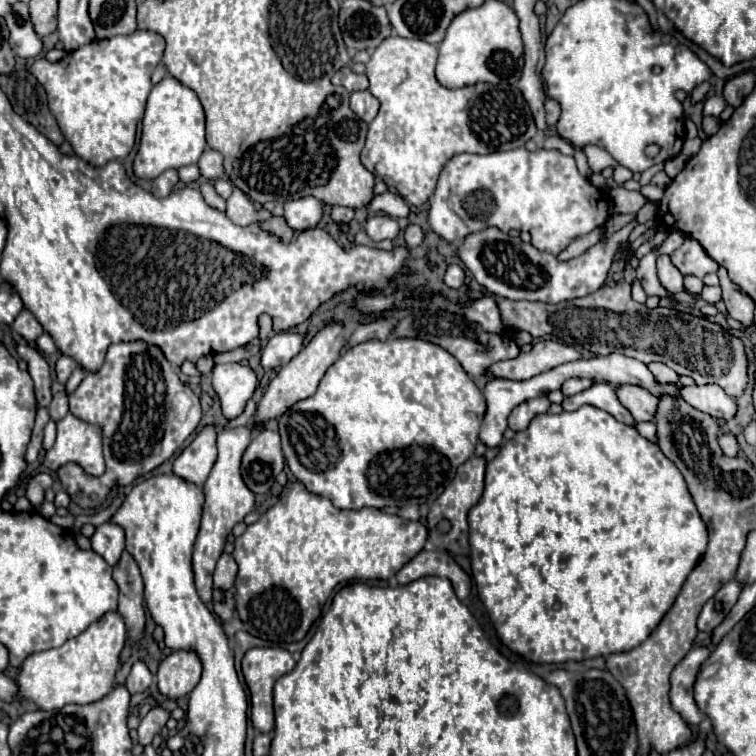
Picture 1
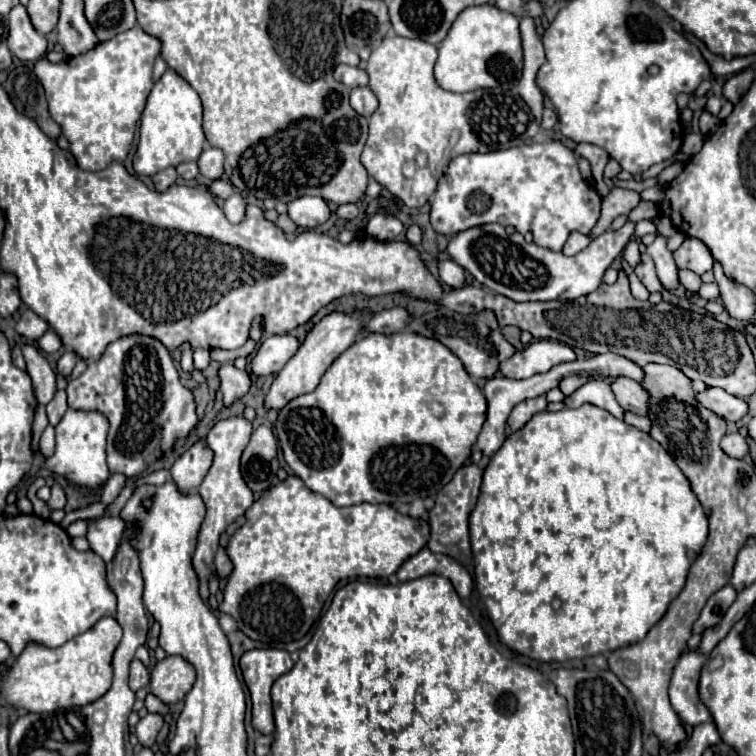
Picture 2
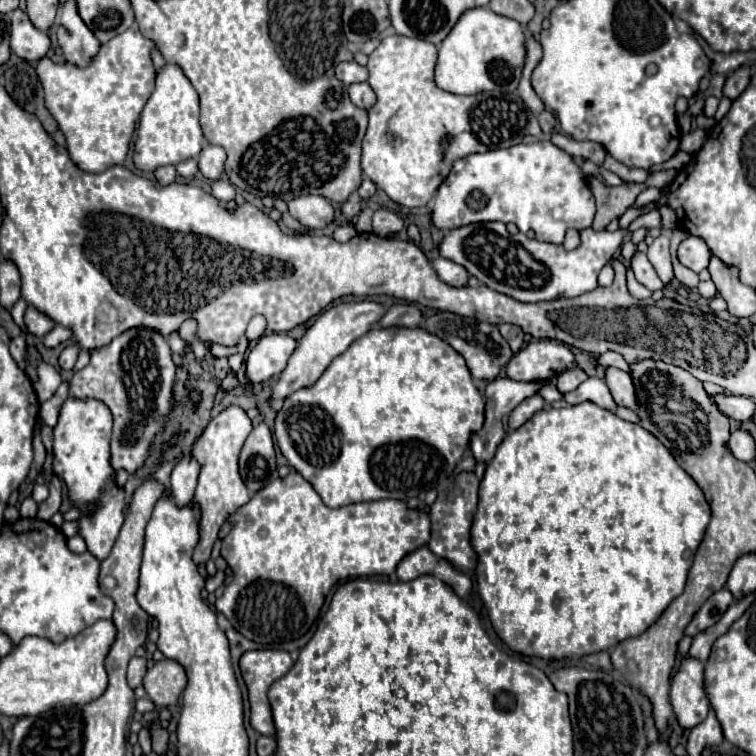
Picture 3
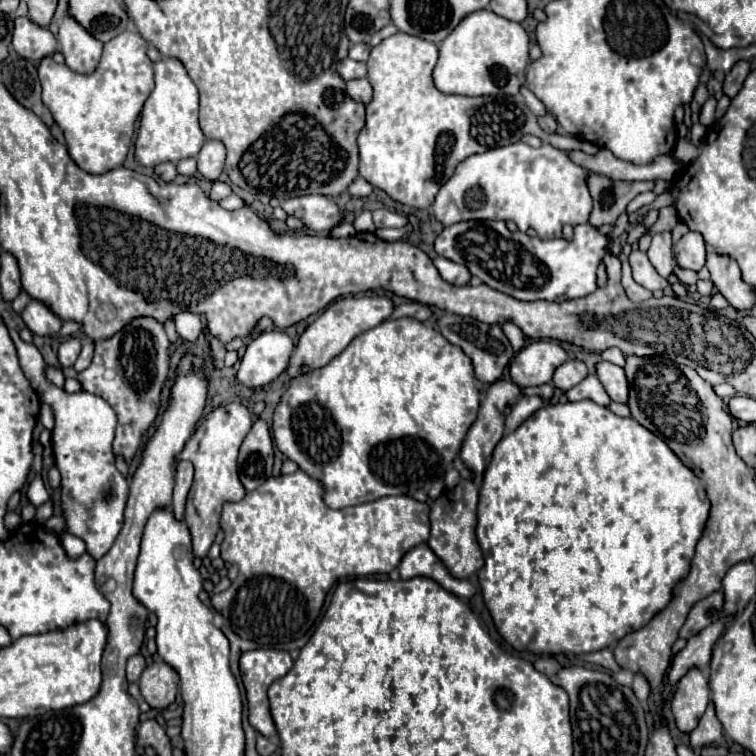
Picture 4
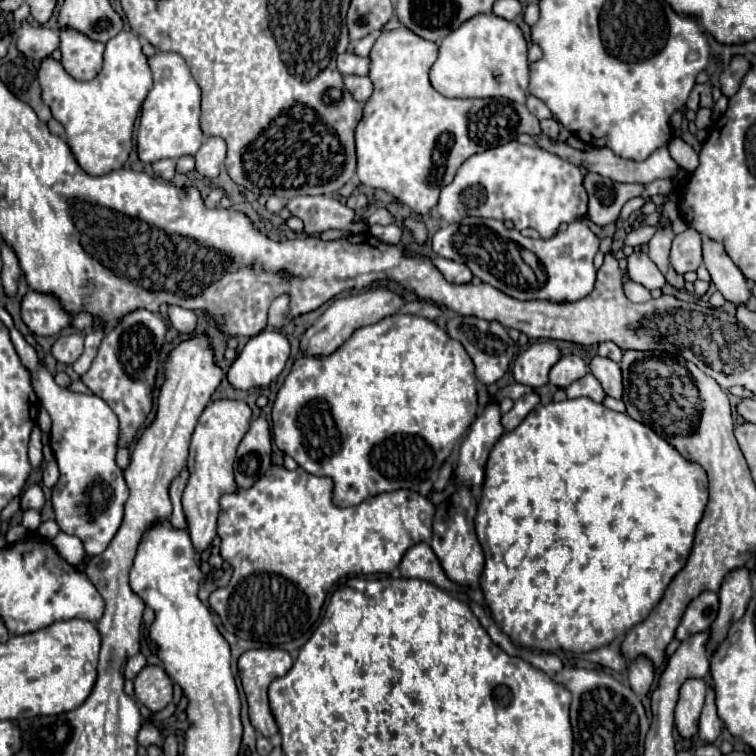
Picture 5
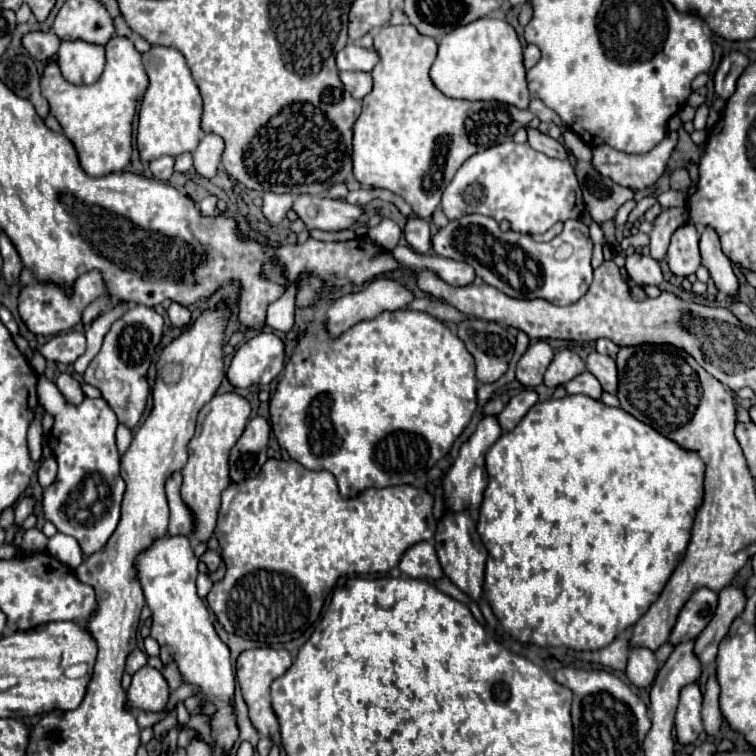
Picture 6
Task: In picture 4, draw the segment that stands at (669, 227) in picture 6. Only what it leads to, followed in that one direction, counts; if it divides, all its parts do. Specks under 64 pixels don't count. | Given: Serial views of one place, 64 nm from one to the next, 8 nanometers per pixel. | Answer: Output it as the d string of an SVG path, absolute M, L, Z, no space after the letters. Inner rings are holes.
M660 232L660 234L652 236L648 258L650 258L652 266L658 270L658 274L662 278L668 278L672 274L672 240L670 240L670 232Z

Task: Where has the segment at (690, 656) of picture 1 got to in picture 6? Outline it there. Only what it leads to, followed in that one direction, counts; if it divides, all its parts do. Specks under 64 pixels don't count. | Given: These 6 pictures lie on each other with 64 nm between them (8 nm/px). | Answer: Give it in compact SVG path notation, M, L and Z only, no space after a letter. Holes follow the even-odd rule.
M696 682L684 686L680 692L680 704L676 710L676 736L680 744L692 744L702 732L700 708L702 708L700 686Z

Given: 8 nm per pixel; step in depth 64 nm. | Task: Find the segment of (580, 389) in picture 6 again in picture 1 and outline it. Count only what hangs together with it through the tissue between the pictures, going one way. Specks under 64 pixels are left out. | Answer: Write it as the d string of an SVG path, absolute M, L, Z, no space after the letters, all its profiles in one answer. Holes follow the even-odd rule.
M594 382L588 390L576 394L576 396L564 398L562 408L568 410L568 412L572 412L572 410L578 410L584 404L596 406L596 408L612 414L618 422L624 422L628 426L636 426L636 420L632 418L632 414L628 412L628 408L624 408L622 402L618 400L616 388L612 384L608 384L608 382Z

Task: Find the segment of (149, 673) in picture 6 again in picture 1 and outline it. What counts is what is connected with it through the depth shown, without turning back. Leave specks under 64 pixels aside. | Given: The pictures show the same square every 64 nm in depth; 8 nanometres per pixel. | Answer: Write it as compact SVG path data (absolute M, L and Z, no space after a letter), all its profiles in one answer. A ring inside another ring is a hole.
M176 650L160 662L158 690L168 698L182 698L194 690L200 676L200 656L194 650Z

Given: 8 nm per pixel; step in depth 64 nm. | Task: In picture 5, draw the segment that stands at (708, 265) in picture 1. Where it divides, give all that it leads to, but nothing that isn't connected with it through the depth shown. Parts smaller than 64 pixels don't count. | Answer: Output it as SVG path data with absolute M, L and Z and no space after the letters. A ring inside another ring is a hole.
M688 228L674 238L670 262L678 274L698 270L698 266L702 264L702 238L696 230Z

